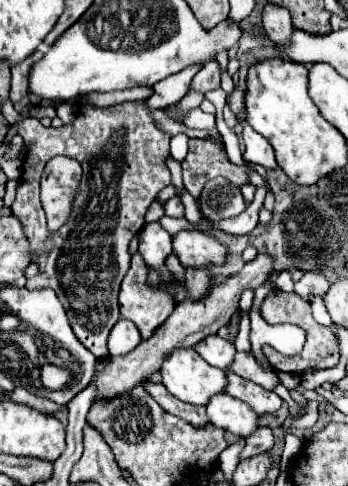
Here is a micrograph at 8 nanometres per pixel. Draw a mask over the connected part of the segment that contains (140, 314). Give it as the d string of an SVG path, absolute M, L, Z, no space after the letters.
M139 253L131 257L131 267L121 283L119 307L121 317L133 321L143 339L149 339L155 327L159 327L175 307L167 295L159 295L159 291L147 287L147 265Z

